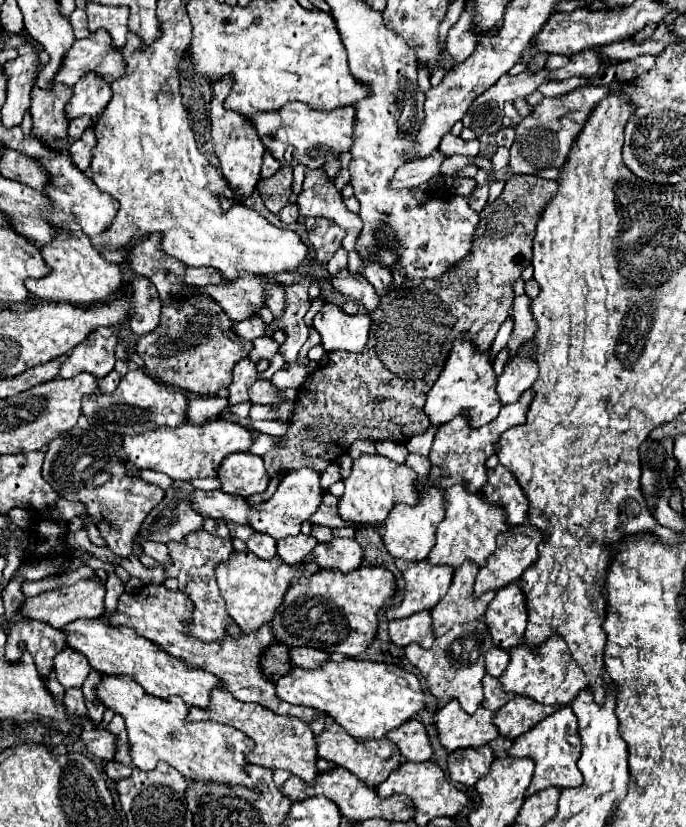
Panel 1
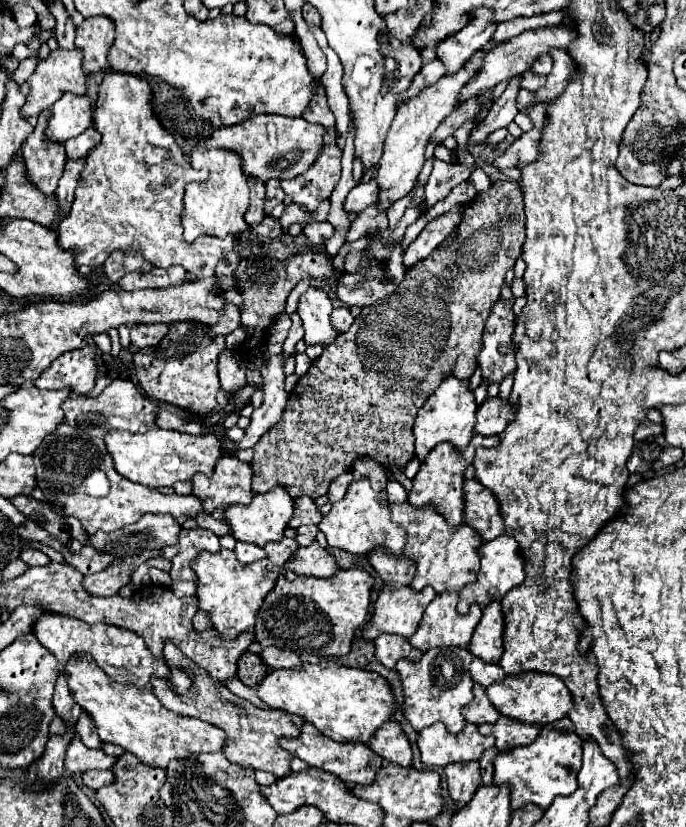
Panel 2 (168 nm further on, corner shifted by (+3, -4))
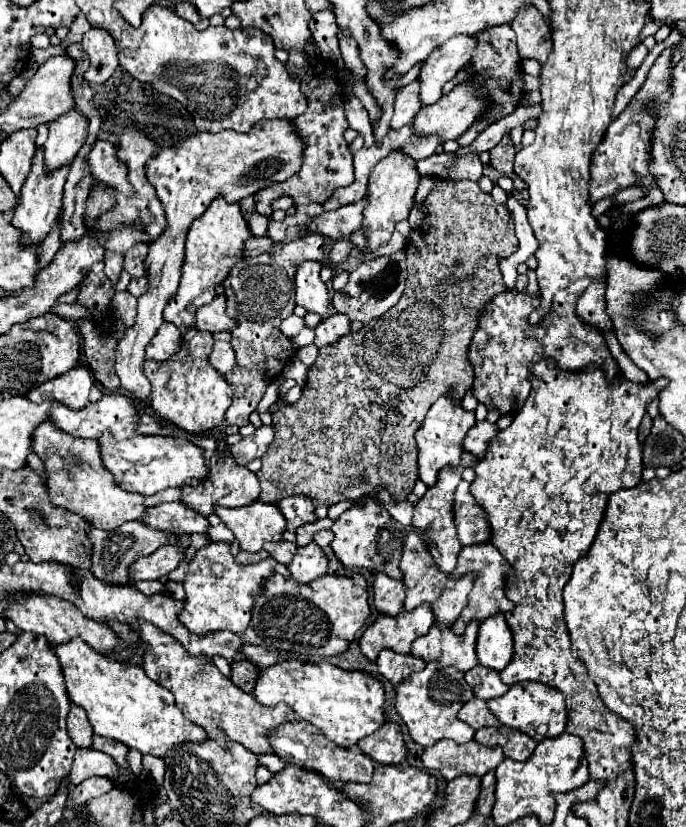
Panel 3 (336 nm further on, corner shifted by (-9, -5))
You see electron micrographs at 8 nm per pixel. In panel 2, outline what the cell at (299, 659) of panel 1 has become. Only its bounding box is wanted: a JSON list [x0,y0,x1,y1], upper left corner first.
[260,648,302,668]

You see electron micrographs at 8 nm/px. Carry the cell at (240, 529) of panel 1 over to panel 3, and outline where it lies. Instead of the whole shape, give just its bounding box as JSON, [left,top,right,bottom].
[138,501,208,533]

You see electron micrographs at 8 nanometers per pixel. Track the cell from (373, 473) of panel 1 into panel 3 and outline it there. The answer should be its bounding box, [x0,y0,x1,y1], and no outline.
[330,499,408,579]

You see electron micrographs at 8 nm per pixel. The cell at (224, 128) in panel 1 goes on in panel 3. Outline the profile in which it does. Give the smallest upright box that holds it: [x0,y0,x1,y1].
[164,197,250,331]

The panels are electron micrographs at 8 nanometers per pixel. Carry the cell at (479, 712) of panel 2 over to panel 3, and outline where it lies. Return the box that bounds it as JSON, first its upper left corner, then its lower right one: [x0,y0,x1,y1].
[458,697,500,729]

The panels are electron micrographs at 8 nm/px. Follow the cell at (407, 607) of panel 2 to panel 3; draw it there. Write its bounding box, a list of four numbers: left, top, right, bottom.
[360,605,434,661]

